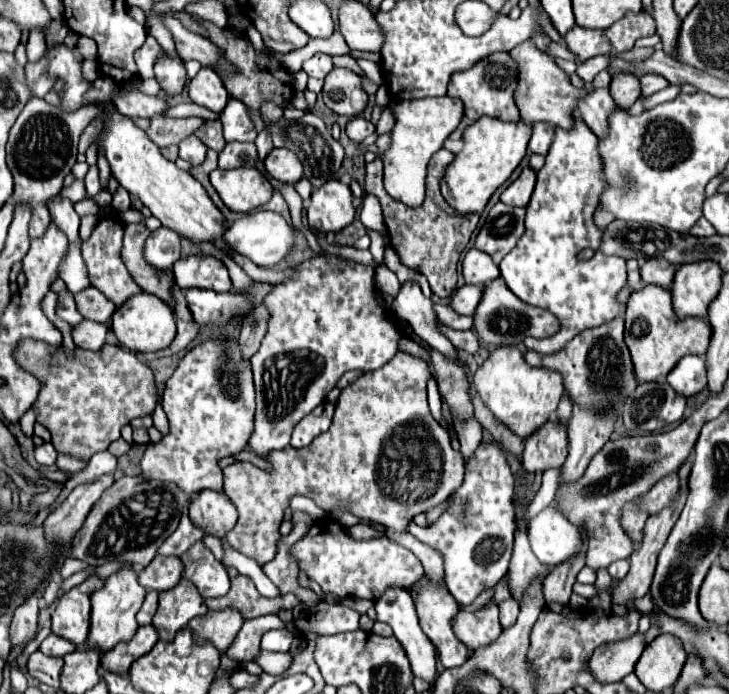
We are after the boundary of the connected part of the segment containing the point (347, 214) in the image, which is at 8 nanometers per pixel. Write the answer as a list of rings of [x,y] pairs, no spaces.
[[[335,179],[327,181],[327,185],[321,185],[313,191],[307,211],[309,227],[323,233],[341,231],[355,217],[353,195],[349,185]]]

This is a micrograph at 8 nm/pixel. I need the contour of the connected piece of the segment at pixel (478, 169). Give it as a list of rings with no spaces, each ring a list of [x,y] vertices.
[[[481,117],[463,131],[463,149],[455,155],[451,167],[445,169],[441,177],[443,199],[457,209],[457,213],[481,213],[489,197],[497,191],[501,183],[509,179],[515,167],[527,153],[527,143],[531,137],[531,125],[523,121],[505,123],[491,117]]]

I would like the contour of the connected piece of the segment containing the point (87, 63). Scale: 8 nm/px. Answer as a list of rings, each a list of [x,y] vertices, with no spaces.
[[[83,60],[82,73],[85,79],[94,82],[101,75],[101,67],[97,60]]]

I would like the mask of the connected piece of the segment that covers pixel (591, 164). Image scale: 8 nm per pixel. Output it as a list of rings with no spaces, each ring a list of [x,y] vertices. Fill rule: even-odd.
[[[579,117],[571,129],[559,129],[555,127],[555,141],[545,157],[545,165],[537,173],[537,185],[533,191],[533,197],[527,205],[527,217],[525,217],[525,235],[519,239],[515,249],[507,253],[507,257],[501,261],[501,277],[505,279],[507,287],[525,303],[543,307],[551,313],[555,313],[561,321],[559,333],[547,339],[525,339],[527,349],[539,351],[539,353],[555,353],[559,351],[569,339],[573,339],[577,333],[603,325],[611,321],[613,317],[621,315],[625,311],[623,305],[617,303],[617,293],[623,289],[627,281],[627,269],[625,269],[625,259],[621,257],[609,257],[599,251],[601,235],[603,229],[595,227],[593,223],[593,213],[597,209],[599,195],[603,193],[605,187],[605,175],[603,175],[603,163],[597,153],[597,137],[587,129],[585,121]],[[583,249],[593,249],[595,255],[589,261],[579,261],[577,255]]]

